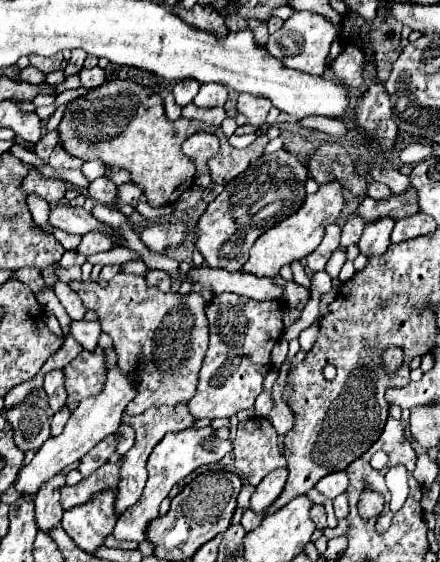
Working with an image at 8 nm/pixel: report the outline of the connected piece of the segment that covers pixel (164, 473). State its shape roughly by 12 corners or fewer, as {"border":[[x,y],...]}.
{"border":[[213,427],[167,433],[113,537],[145,541],[171,487],[231,451]]}

